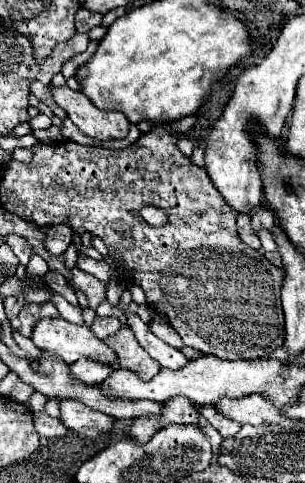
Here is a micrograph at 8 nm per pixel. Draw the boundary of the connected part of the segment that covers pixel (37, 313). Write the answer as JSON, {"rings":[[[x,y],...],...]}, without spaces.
{"rings":[[[51,302],[45,304],[25,304],[19,312],[19,320],[21,320],[21,328],[19,332],[23,336],[31,336],[31,330],[35,326],[35,322],[39,322],[45,316],[59,316],[57,308]]]}

